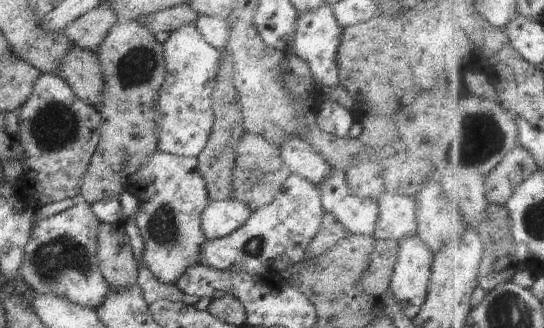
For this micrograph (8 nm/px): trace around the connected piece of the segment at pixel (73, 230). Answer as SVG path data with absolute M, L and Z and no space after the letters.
M79 199L77 205L46 220L32 229L24 246L24 262L20 276L28 286L40 294L56 294L74 304L96 310L110 292L98 260L98 227L100 222L91 211L91 203Z

